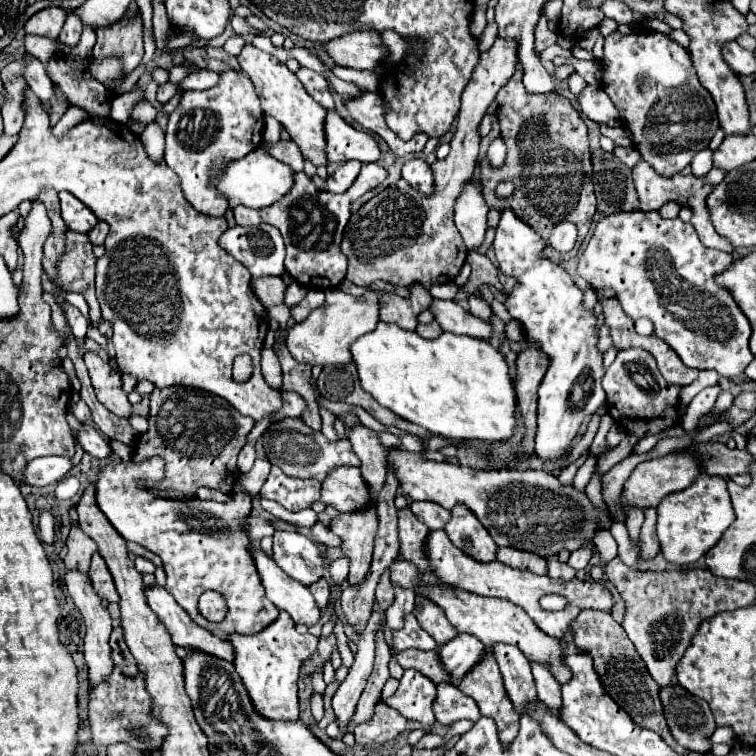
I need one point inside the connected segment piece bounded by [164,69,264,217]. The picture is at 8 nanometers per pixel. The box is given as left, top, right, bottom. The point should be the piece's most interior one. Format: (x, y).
(225, 122)

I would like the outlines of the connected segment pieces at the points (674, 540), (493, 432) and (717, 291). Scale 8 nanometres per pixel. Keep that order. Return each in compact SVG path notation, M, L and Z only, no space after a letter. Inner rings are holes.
M700 475L688 489L672 493L666 499L662 499L656 513L658 513L658 539L662 555L666 561L678 567L696 563L702 555L706 555L736 519L726 489L726 481L722 477L710 475Z
M380 321L370 335L362 335L352 343L352 357L358 367L362 389L368 391L380 405L388 407L410 423L416 423L436 435L464 441L508 441L516 433L514 379L510 377L502 353L488 341L454 333L442 333L438 339L426 341L414 331Z
M630 211L630 213L614 213L604 217L594 235L580 255L578 275L584 277L594 289L614 289L618 293L618 301L628 317L640 319L648 317L654 323L654 335L664 339L682 359L684 365L694 369L714 369L722 377L736 377L744 373L754 355L750 353L750 323L742 309L734 299L730 299L730 291L726 287L718 287L714 281L720 271L728 269L732 263L730 253L722 253L718 249L708 249L700 243L694 227L690 223L676 219L662 219L658 211Z

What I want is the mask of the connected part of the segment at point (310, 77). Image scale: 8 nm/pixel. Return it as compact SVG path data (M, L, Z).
M300 67L298 73L296 73L296 77L302 81L304 89L308 91L308 95L310 95L312 99L316 99L316 101L318 101L322 107L326 107L328 111L334 109L332 93L330 93L330 89L328 89L326 79L324 79L320 73L316 73L316 71L312 71L312 69L306 69L306 67Z

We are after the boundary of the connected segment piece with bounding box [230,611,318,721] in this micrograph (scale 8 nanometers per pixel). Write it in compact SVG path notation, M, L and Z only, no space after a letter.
M286 611L280 613L280 617L268 625L264 631L256 635L232 635L230 643L236 651L234 667L250 695L250 701L254 703L254 709L258 715L274 719L274 721L294 721L298 719L298 673L302 659L310 657L316 651L318 637L306 633L300 635L296 631L294 621Z

